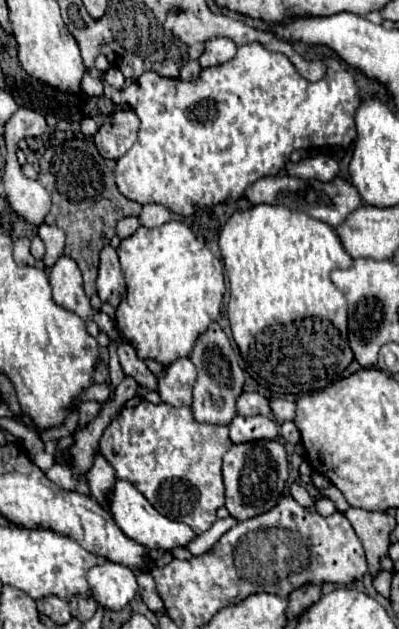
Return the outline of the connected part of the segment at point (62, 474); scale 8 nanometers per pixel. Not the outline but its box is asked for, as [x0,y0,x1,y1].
[47,463,89,495]

